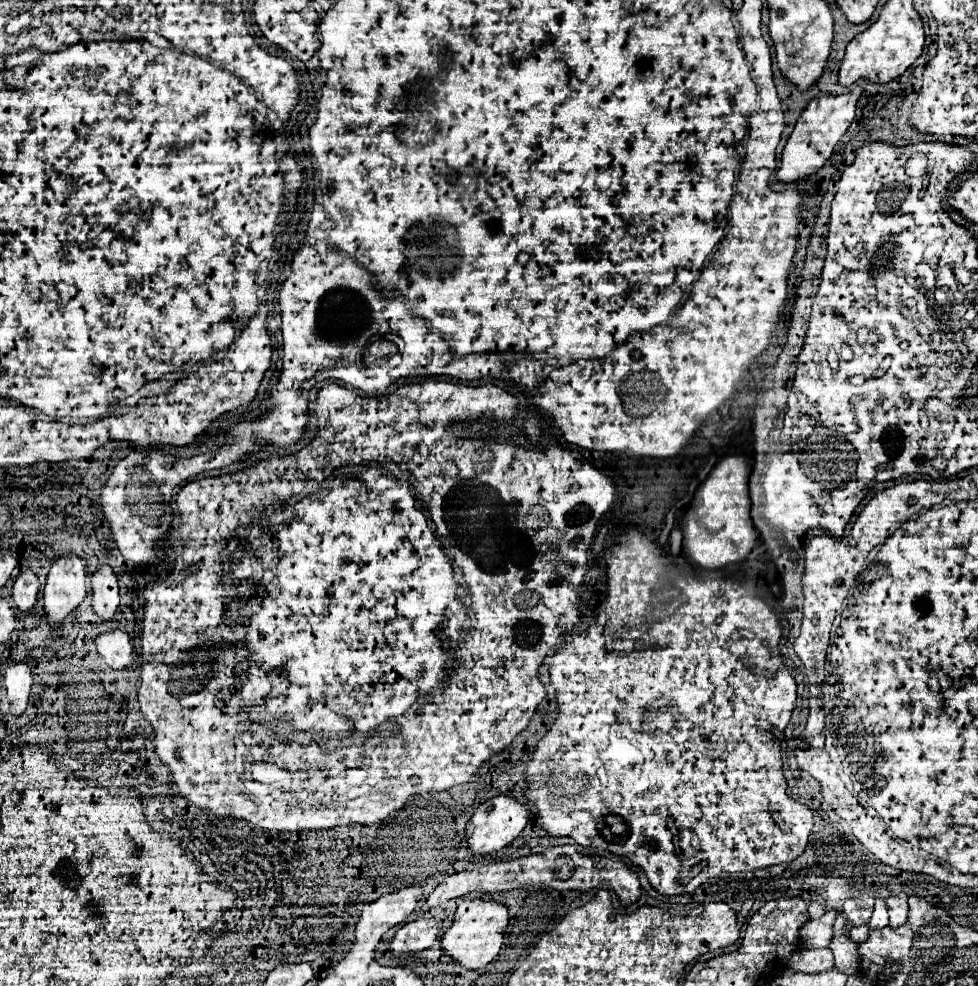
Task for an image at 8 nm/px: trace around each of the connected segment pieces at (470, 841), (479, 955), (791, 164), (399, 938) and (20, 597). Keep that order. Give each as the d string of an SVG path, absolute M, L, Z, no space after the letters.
M502 794L492 800L486 800L466 824L466 844L472 854L492 854L512 844L512 840L524 830L528 822L528 810L512 794Z
M464 898L458 904L454 924L444 932L440 940L440 948L444 950L446 956L450 956L450 960L458 962L466 970L480 970L488 962L492 962L500 952L506 926L508 926L508 908L504 904L492 900Z
M856 88L856 90L842 94L842 96L814 98L806 106L806 110L800 114L800 118L798 118L798 122L786 142L786 148L782 152L782 166L776 172L776 182L790 184L790 182L806 180L828 162L828 158L834 154L836 144L840 142L840 138L846 134L850 122L854 120L856 102L858 102L860 94L862 94L862 90Z
M418 918L410 924L400 926L394 940L390 942L390 952L400 956L406 952L420 952L432 948L440 934L440 924L432 918Z
M26 570L14 578L12 598L20 612L32 612L32 608L38 602L38 588L40 588L40 582L30 570Z

